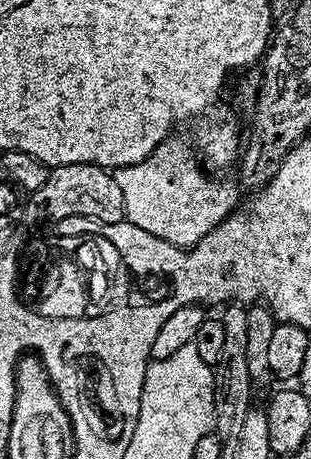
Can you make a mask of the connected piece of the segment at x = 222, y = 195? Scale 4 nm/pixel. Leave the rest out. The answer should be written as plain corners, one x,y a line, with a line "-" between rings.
175,138
162,141
142,162
115,169
114,175
122,189
127,223
185,250
206,238
237,207
237,189
211,180
197,153
183,148

